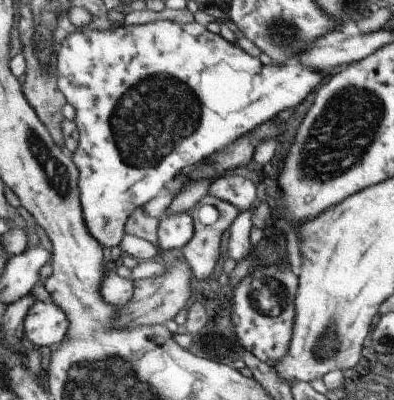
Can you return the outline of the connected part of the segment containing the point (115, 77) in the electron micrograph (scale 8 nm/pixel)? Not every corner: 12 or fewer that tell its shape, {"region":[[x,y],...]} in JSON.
{"region":[[193,21],[77,29],[59,88],[104,247],[187,166],[306,101]]}

